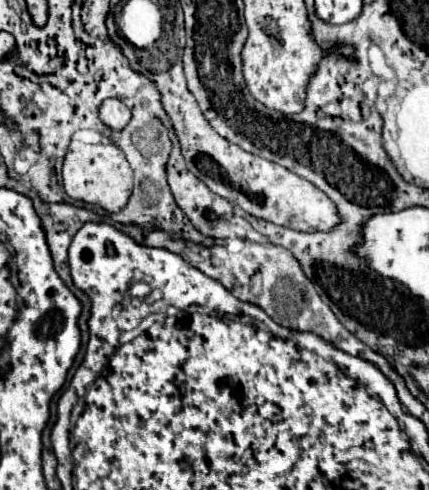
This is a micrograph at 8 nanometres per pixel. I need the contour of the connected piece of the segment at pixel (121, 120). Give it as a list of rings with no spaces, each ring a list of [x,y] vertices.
[[[108,98],[100,106],[100,120],[112,130],[122,130],[130,122],[130,116],[130,108],[126,108],[126,104],[118,102],[116,98]]]

